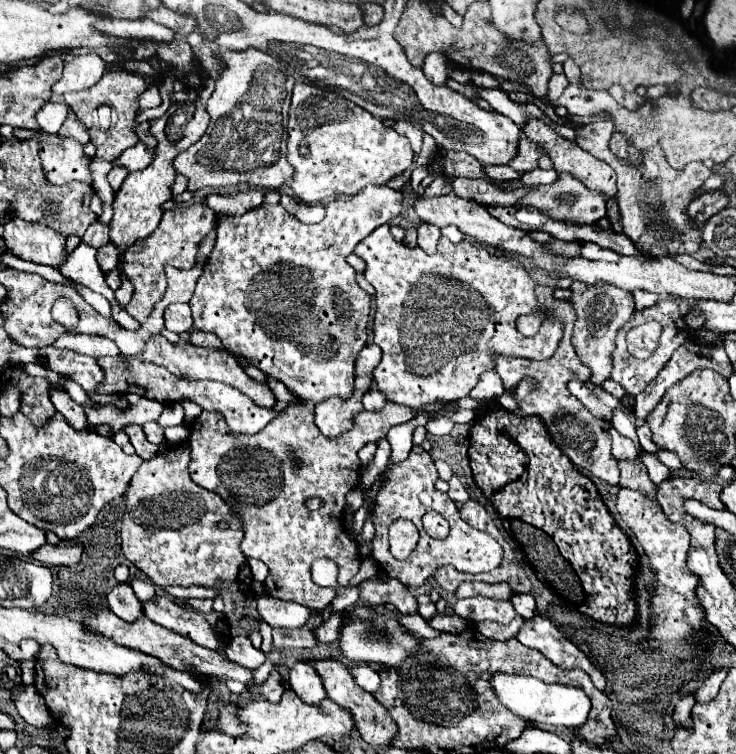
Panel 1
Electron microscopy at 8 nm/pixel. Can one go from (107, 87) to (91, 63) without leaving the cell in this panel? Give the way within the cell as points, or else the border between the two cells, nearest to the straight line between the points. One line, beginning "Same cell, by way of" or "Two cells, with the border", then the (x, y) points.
Two cells, with the border (64, 95), (65, 93), (91, 88), (94, 84), (97, 84), (100, 81), (100, 78), (102, 78), (104, 72), (106, 71)

